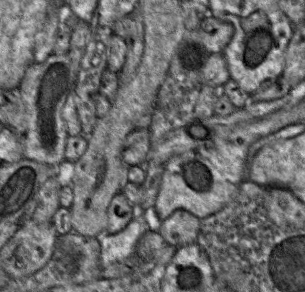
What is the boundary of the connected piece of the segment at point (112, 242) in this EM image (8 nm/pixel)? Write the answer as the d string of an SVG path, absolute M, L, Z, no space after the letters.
M138 213L125 229L116 233L104 233L98 238L101 244L100 263L102 268L135 255L140 238L150 230L145 216Z

